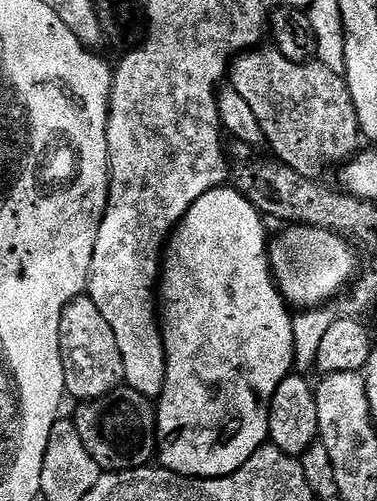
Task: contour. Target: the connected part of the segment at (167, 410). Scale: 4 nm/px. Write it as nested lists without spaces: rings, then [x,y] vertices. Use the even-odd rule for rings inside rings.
[[[225,185],[216,187],[210,193],[206,193],[202,197],[198,197],[198,201],[194,201],[194,205],[190,205],[188,212],[182,217],[182,221],[176,226],[172,232],[167,244],[166,250],[162,256],[162,274],[158,280],[158,299],[162,304],[162,330],[164,332],[164,348],[166,349],[166,385],[164,391],[160,394],[158,406],[156,407],[156,445],[158,448],[159,466],[165,467],[167,471],[173,471],[179,475],[185,475],[191,479],[221,479],[223,475],[232,475],[242,466],[247,459],[250,458],[255,451],[269,442],[268,437],[268,406],[272,403],[274,393],[278,389],[278,385],[282,385],[282,381],[290,374],[293,374],[295,361],[294,347],[294,329],[292,328],[293,312],[290,310],[289,304],[285,303],[284,298],[280,295],[279,289],[272,277],[272,267],[268,264],[268,249],[270,246],[270,235],[264,232],[265,220],[254,205],[250,205],[250,201],[246,201],[246,197],[242,197],[239,191],[231,186]]]

